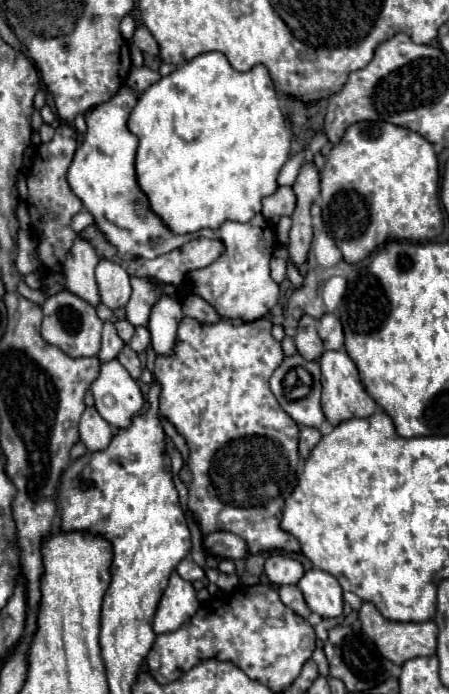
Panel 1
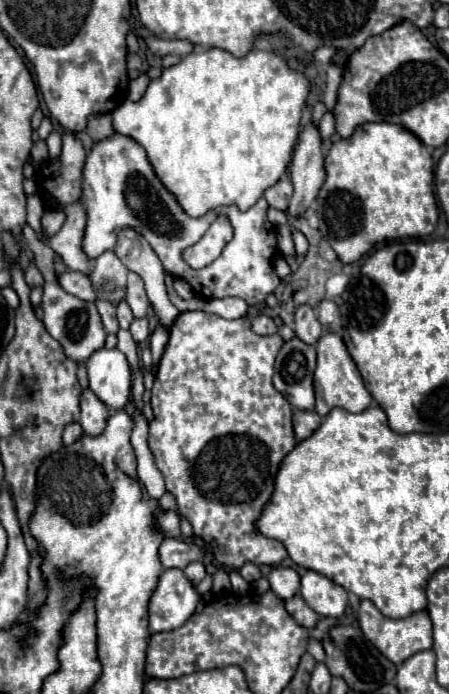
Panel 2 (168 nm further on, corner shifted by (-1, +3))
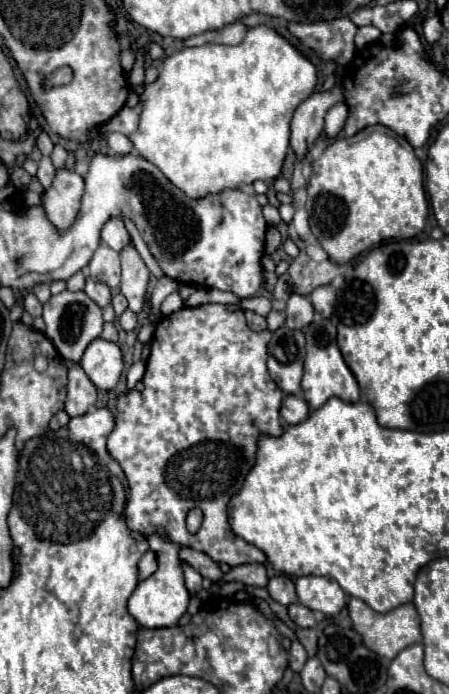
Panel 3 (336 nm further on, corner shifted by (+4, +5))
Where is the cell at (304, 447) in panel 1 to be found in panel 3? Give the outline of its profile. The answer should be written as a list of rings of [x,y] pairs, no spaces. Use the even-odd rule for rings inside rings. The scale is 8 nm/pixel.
[[[287,395],[281,405],[281,419],[285,425],[297,425],[309,417],[309,405],[299,395]]]

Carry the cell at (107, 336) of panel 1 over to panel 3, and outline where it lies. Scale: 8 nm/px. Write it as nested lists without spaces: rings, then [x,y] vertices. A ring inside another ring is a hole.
[[[87,279],[87,285],[85,285],[85,293],[101,307],[105,309],[109,303],[111,303],[111,289],[103,283],[95,283],[93,279]]]

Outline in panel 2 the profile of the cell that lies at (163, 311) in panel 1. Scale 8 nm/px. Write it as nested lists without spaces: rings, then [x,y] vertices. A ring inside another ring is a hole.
[[[122,229],[118,233],[114,253],[130,271],[134,271],[142,277],[148,299],[156,311],[158,321],[162,325],[170,327],[174,323],[174,319],[180,315],[180,311],[170,303],[170,299],[166,295],[166,285],[164,285],[166,271],[164,271],[158,255],[148,245],[148,241],[134,229]]]

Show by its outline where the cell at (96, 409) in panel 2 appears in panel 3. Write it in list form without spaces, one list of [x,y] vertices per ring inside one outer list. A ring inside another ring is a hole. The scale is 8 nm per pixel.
[[[73,365],[69,369],[69,385],[67,385],[67,401],[65,411],[71,417],[85,415],[97,401],[97,389],[81,369],[81,365]]]

